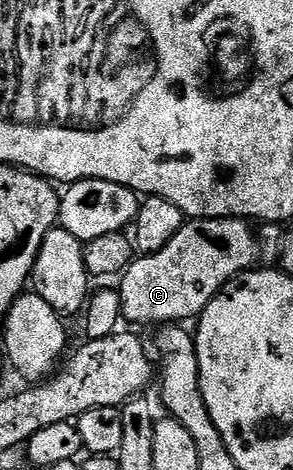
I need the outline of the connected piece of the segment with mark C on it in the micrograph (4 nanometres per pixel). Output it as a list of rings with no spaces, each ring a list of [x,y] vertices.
[[[222,216],[219,220],[187,219],[180,234],[176,234],[176,238],[172,238],[164,250],[156,250],[156,254],[147,256],[139,255],[122,273],[122,319],[126,322],[131,320],[134,324],[154,324],[153,326],[187,322],[190,319],[193,321],[201,316],[208,302],[212,302],[212,298],[229,280],[233,280],[240,272],[251,271],[255,267],[254,260],[258,259],[258,237],[255,229],[245,219],[229,216]]]

